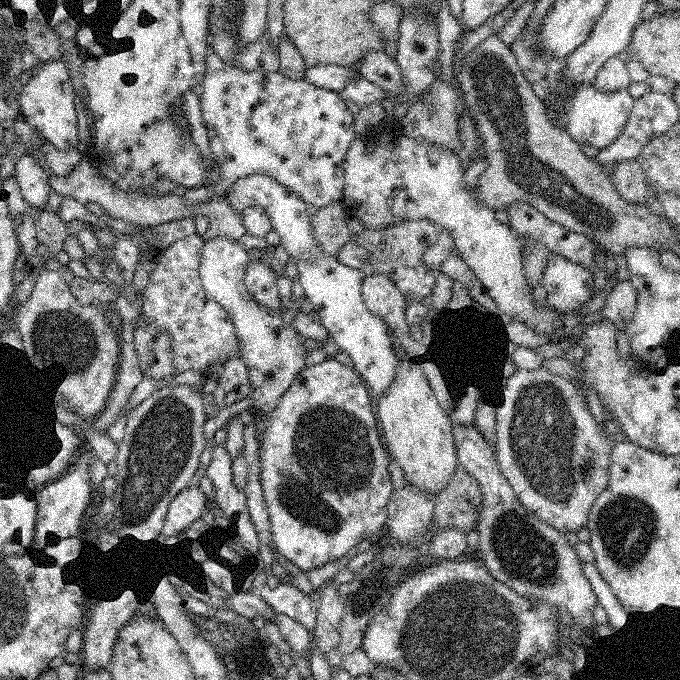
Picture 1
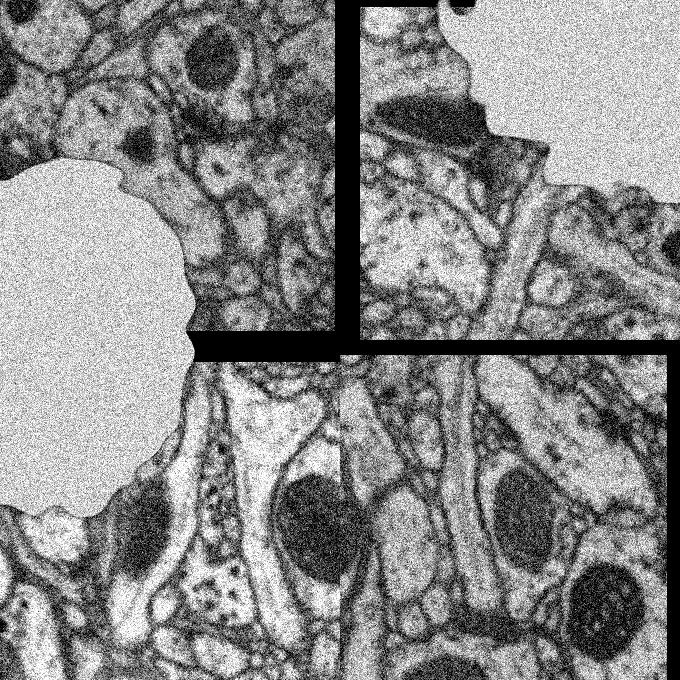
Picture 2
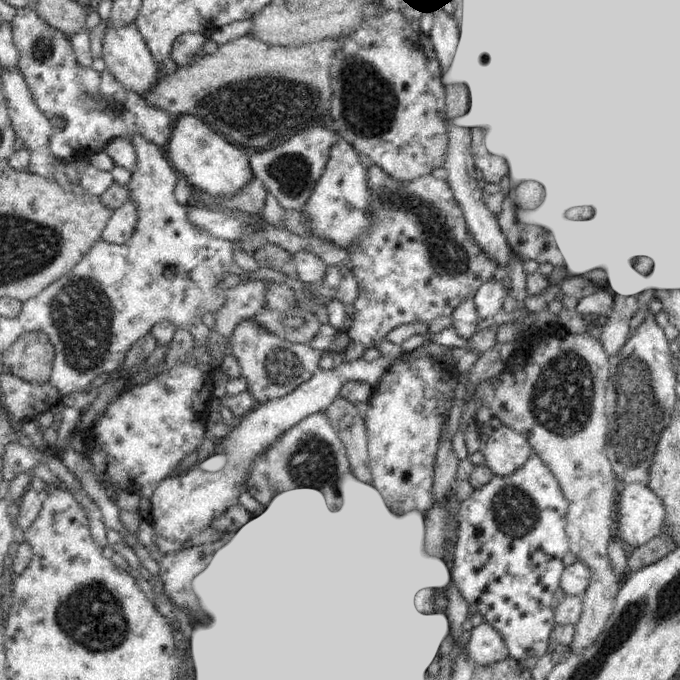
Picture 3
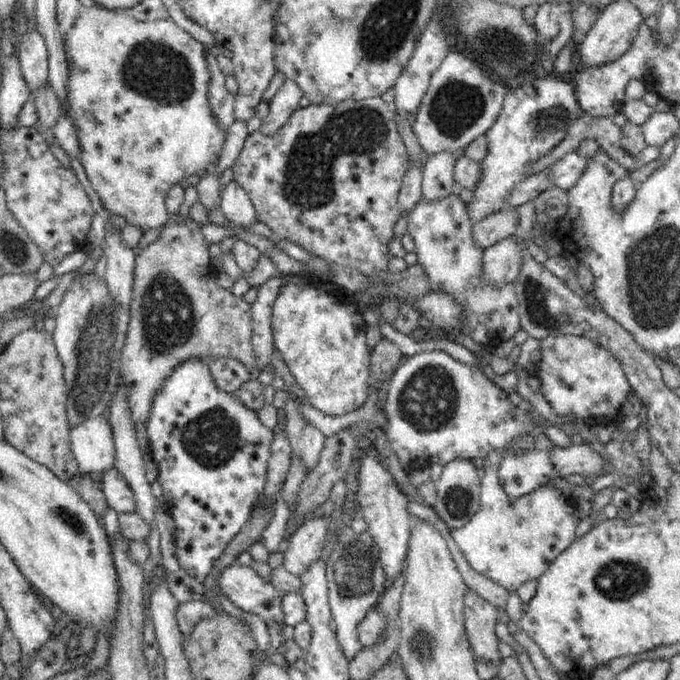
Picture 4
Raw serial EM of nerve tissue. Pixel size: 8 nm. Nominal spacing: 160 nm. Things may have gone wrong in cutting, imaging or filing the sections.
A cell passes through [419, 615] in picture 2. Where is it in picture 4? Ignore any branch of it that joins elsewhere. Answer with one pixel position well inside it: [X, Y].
[480, 617]

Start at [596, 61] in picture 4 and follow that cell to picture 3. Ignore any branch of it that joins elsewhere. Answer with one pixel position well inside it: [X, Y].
[125, 57]

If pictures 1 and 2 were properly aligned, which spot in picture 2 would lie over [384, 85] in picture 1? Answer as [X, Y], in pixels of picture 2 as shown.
[389, 150]

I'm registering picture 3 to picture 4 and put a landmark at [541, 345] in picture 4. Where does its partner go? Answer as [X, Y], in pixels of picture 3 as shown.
[188, 397]

